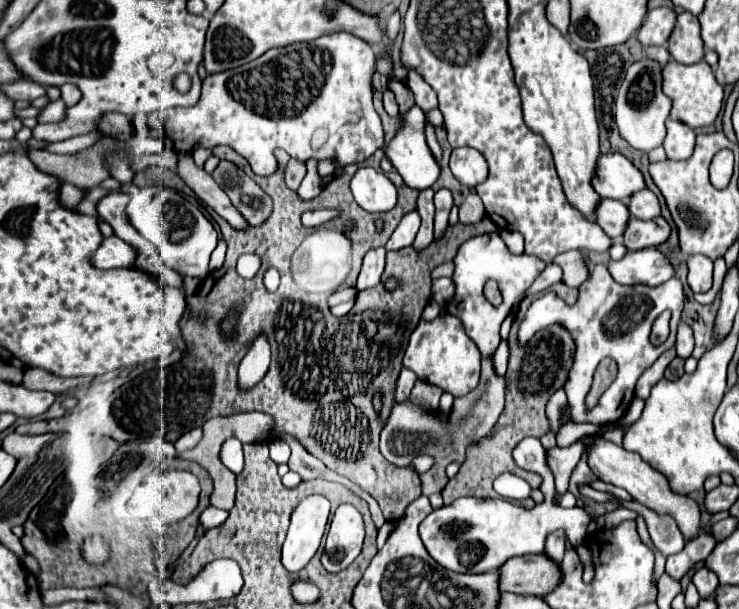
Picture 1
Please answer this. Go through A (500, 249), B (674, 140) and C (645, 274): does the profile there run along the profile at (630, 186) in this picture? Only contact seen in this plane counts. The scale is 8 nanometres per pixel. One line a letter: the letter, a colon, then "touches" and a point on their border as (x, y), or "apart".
A: apart
B: apart
C: apart

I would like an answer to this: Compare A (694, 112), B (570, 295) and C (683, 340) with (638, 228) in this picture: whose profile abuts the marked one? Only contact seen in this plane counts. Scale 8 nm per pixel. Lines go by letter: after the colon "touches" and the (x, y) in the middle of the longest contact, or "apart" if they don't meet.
A: apart
B: apart
C: apart

